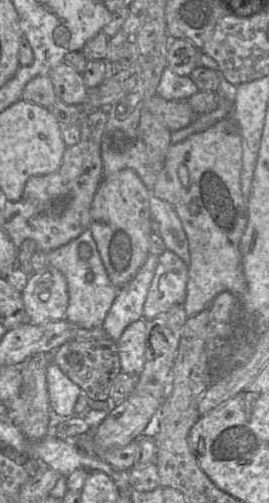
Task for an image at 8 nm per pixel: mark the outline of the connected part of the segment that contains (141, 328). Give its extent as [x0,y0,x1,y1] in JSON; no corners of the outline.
[116,319,146,376]

